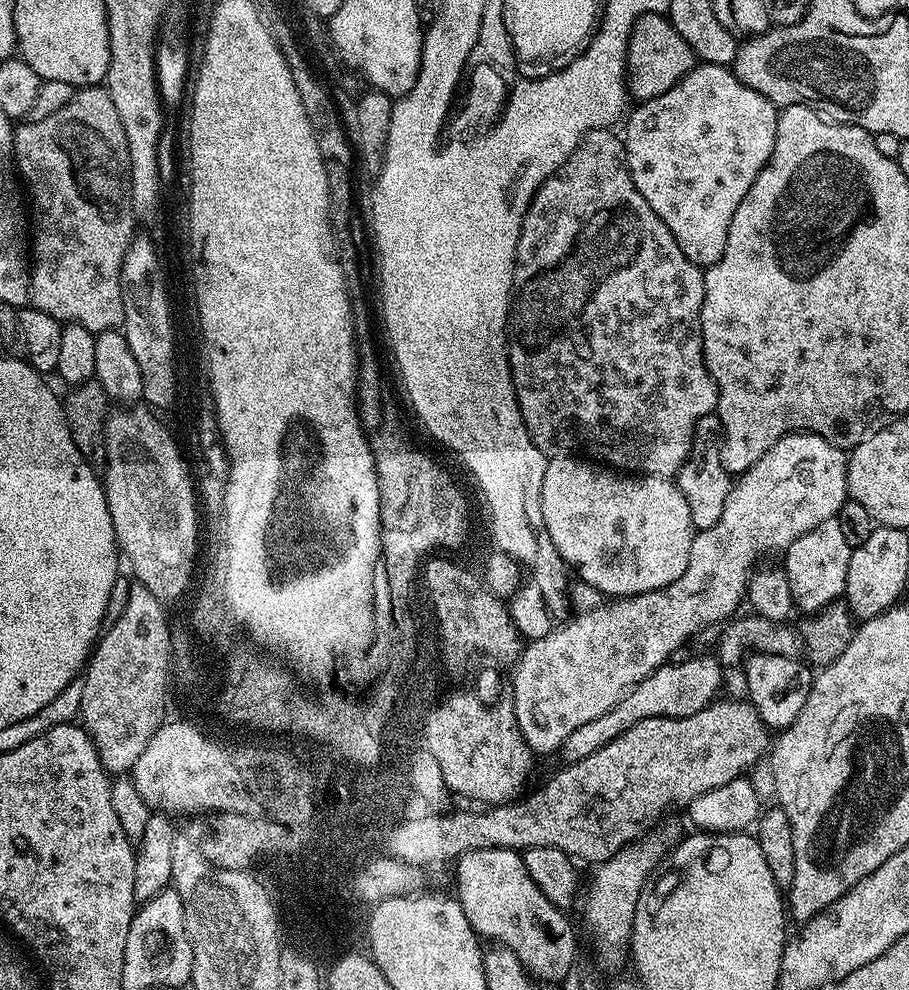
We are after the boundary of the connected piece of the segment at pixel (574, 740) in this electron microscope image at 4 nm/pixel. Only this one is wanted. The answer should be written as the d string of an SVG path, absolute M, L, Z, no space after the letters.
M712 655L692 656L689 660L679 660L666 663L656 669L641 684L637 684L627 696L623 696L613 708L606 710L606 714L594 718L594 722L586 722L586 726L578 726L578 730L574 730L574 734L570 734L564 740L562 754L565 757L563 759L571 762L594 754L594 750L598 750L603 744L637 724L639 720L655 716L698 714L698 710L707 708L713 703L718 696L716 691L720 688L722 665L719 659Z

